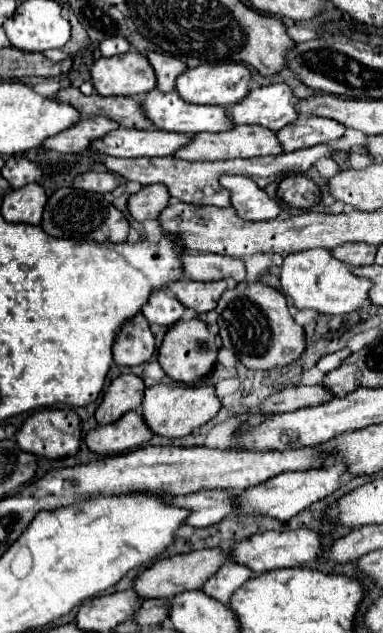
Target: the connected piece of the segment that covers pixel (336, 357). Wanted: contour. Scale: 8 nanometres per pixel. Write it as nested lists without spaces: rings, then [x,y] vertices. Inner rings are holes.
[[[346,347],[346,349],[340,349],[340,351],[336,351],[336,353],[328,353],[328,355],[324,355],[320,361],[318,361],[318,369],[322,371],[322,373],[330,373],[332,369],[336,369],[348,355],[350,355],[352,351]]]

